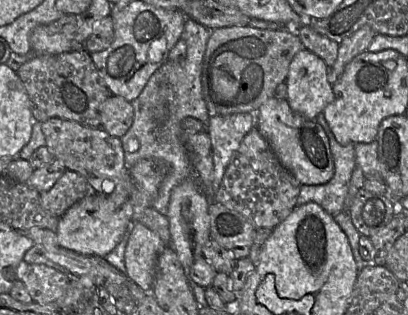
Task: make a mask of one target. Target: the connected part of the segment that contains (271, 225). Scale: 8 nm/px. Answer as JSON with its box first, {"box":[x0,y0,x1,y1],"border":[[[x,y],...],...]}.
{"box":[214,127,301,230],"border":[[[256,127],[247,133],[226,168],[214,200],[243,215],[256,229],[273,230],[296,207],[301,184],[279,162]]]}

